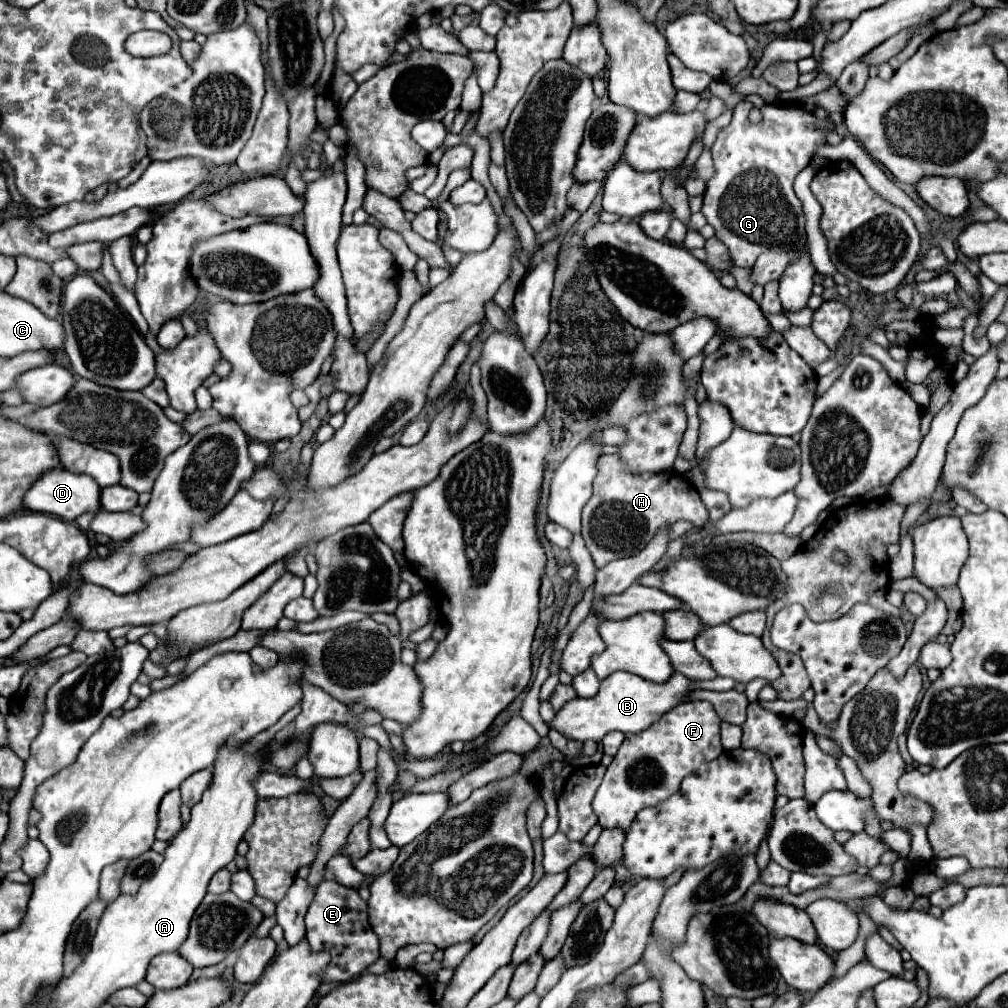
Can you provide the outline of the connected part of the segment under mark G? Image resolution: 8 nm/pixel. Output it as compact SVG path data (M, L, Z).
M741 101L733 111L731 123L717 135L711 147L715 175L707 181L701 213L715 227L715 237L729 249L735 267L753 267L755 259L765 251L799 253L779 279L783 309L799 311L807 307L815 265L811 263L805 213L793 191L793 179L811 163L817 147L827 143L827 133L835 133L835 123L815 117L799 103L765 103L759 107L759 123L749 121L751 109L753 103Z

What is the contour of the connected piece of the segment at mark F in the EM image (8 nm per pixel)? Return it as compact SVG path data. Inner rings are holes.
M689 701L667 711L645 731L629 735L607 767L603 783L593 799L599 825L619 827L623 831L629 829L637 811L671 797L679 789L683 777L691 775L701 763L717 759L723 753L719 723L721 719L709 701Z

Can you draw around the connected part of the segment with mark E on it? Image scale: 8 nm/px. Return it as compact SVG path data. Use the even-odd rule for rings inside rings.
M321 883L317 895L307 911L307 941L313 951L329 951L331 963L321 971L321 983L345 983L367 971L379 959L379 939L367 921L367 903L355 889L341 887L339 883Z

